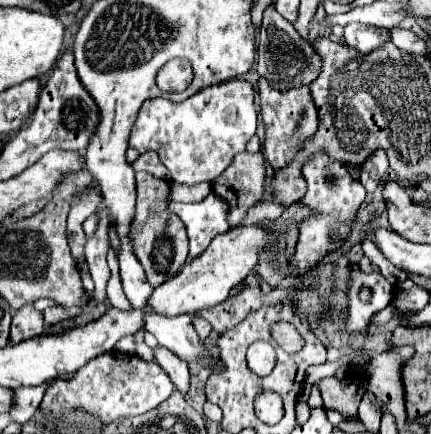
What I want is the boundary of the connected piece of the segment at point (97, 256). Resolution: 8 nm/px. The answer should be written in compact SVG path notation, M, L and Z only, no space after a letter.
M101 207L97 213L99 223L97 229L93 233L91 239L87 239L85 243L85 261L89 265L91 277L95 281L95 293L93 293L93 303L101 303L105 301L105 285L109 279L109 267L107 267L107 251L109 251L109 237L107 237L107 229L109 229L109 213L105 213L105 207Z

